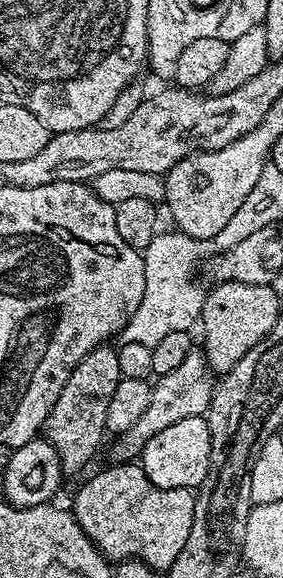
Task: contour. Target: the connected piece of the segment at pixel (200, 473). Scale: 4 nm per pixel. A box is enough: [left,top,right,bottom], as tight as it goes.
[140,416,214,489]

